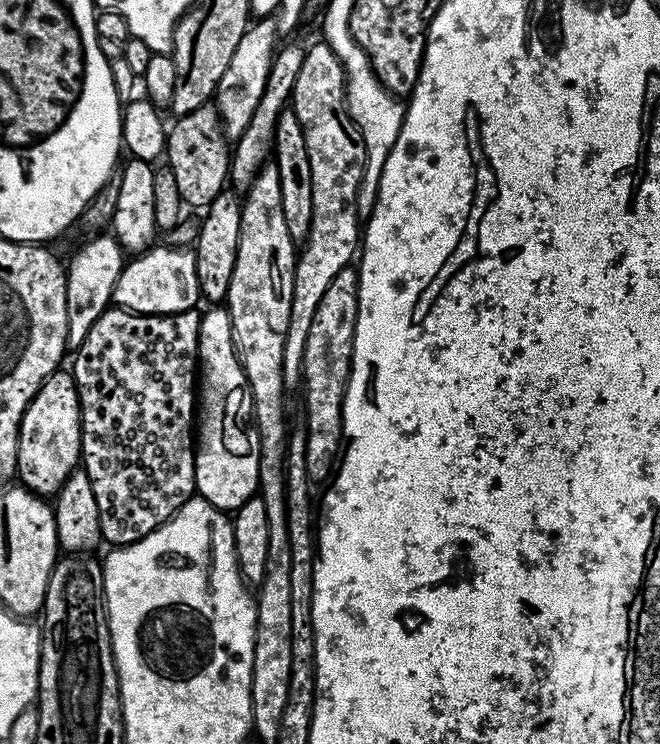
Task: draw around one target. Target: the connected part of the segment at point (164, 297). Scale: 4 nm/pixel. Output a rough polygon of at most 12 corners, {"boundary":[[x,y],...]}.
{"boundary":[[153,246],[123,265],[111,299],[146,316],[202,300],[195,251]]}

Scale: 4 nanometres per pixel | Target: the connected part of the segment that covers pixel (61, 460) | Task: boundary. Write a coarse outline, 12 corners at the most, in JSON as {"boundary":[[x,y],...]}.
{"boundary":[[51,372],[20,423],[23,487],[55,497],[80,454],[80,399]]}

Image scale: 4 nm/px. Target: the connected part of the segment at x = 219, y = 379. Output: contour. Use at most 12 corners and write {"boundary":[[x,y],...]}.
{"boundary":[[227,307],[200,317],[196,492],[257,495],[260,441]]}

